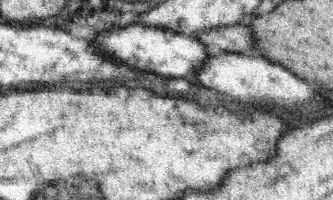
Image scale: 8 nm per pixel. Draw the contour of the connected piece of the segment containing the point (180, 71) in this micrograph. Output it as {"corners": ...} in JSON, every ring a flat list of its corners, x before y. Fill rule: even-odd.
{"corners":[[132,23,109,31,109,48,98,48,106,57,119,64,127,64,139,72,153,72,157,76,191,80,191,73,206,60,208,50,194,35,182,35,163,28]]}

